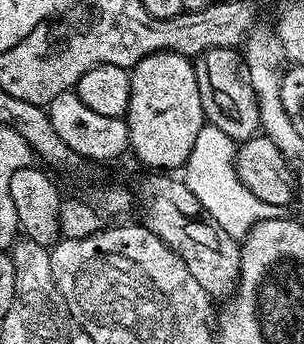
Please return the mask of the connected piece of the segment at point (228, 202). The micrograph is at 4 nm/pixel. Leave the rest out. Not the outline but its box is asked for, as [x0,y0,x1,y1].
[185,124,276,239]

